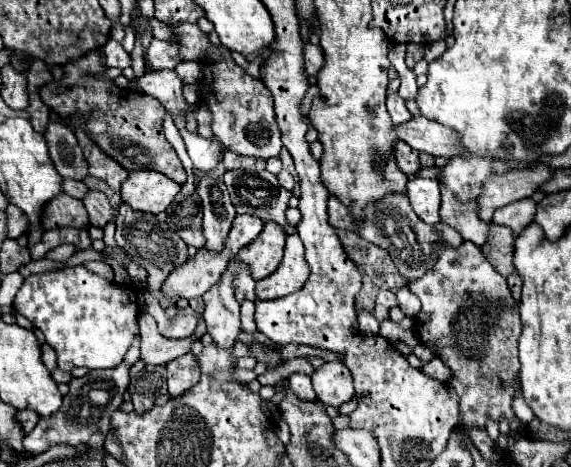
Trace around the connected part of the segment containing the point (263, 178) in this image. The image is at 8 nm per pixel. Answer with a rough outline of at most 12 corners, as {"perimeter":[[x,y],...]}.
{"perimeter":[[227,170],[237,214],[275,220],[287,234],[291,192],[267,170]]}

